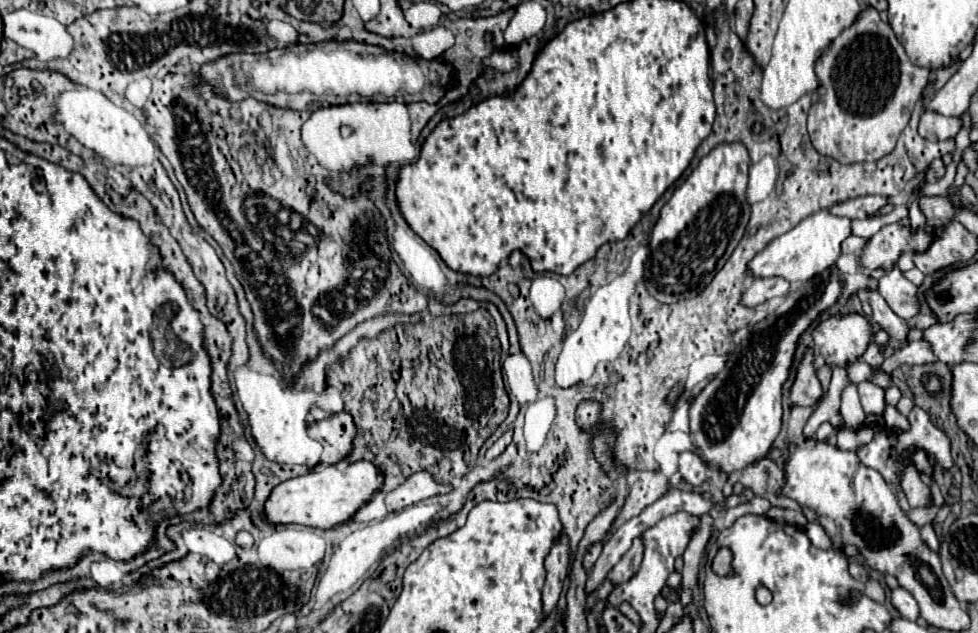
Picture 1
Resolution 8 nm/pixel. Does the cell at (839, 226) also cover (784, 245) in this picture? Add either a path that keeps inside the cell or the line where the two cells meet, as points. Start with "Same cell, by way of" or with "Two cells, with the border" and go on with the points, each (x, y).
Same cell, by way of (812, 240)

